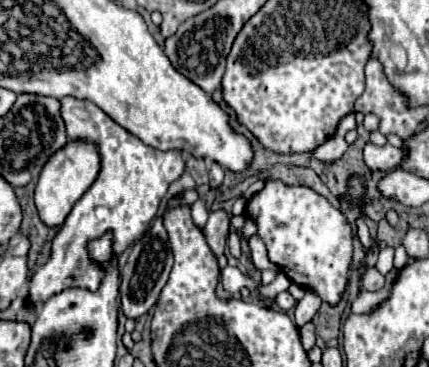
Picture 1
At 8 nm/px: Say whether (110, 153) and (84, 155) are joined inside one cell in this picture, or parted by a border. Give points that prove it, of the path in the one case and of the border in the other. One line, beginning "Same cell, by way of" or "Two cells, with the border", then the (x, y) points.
Two cells, with the border (58, 227), (65, 222), (73, 206), (93, 185), (101, 171), (101, 157), (94, 142), (85, 139), (80, 139), (79, 141), (68, 140)

